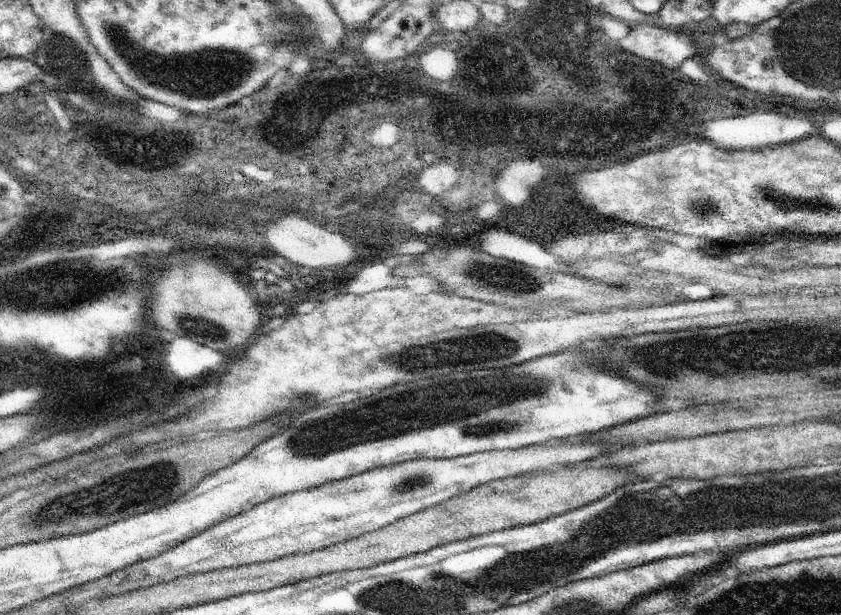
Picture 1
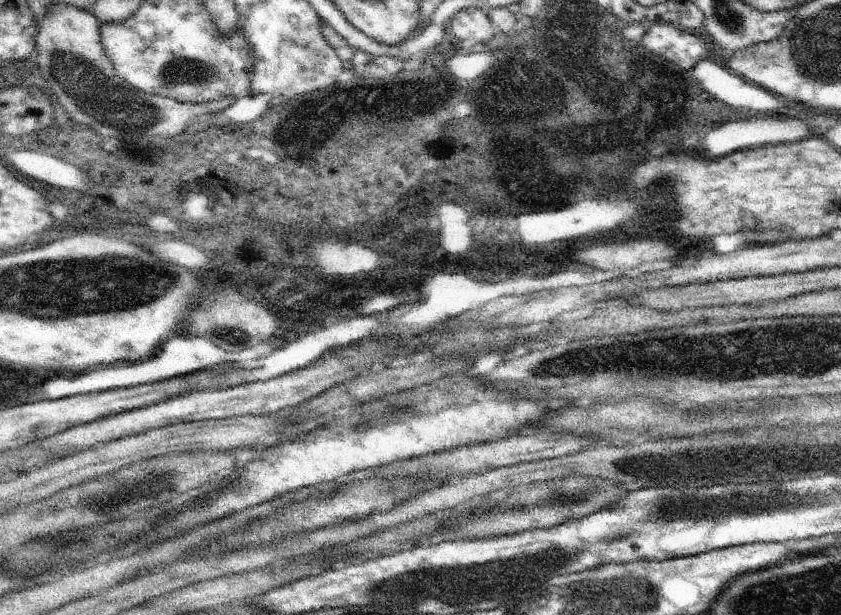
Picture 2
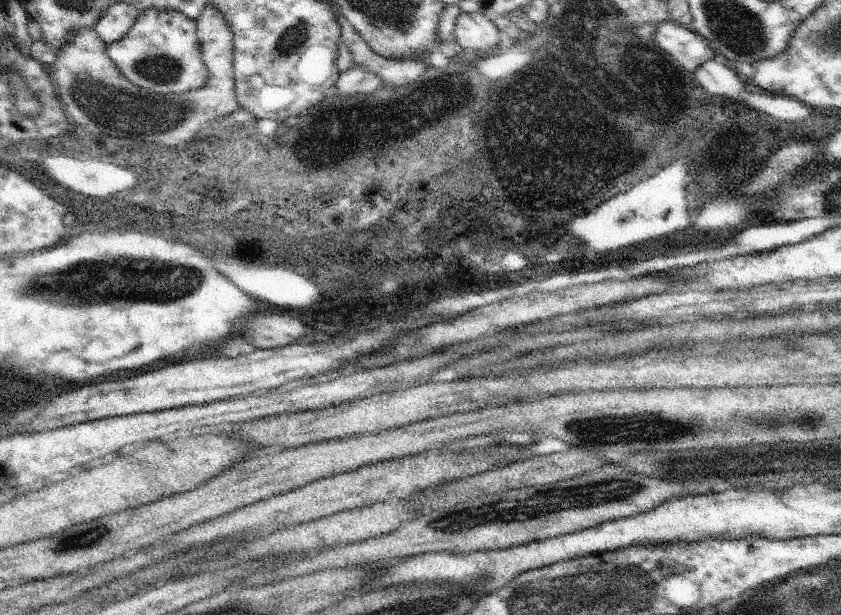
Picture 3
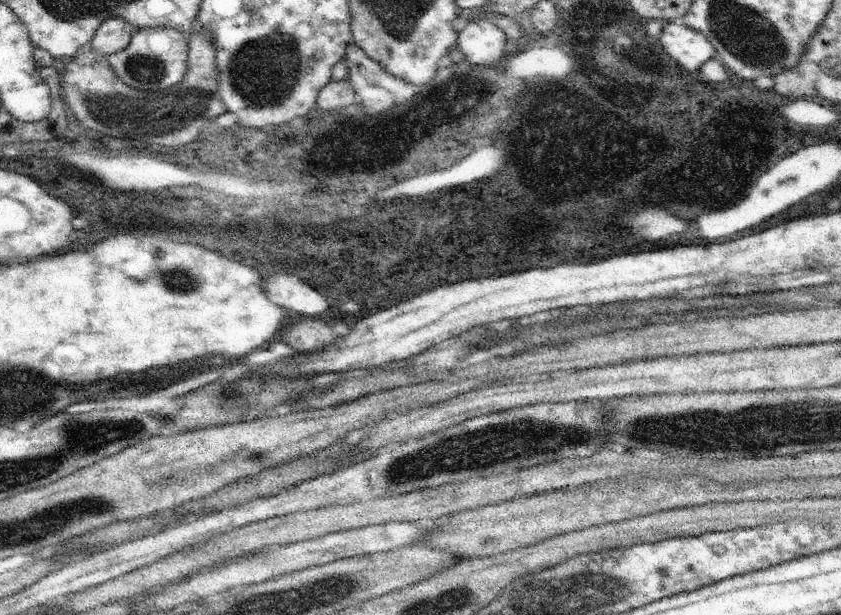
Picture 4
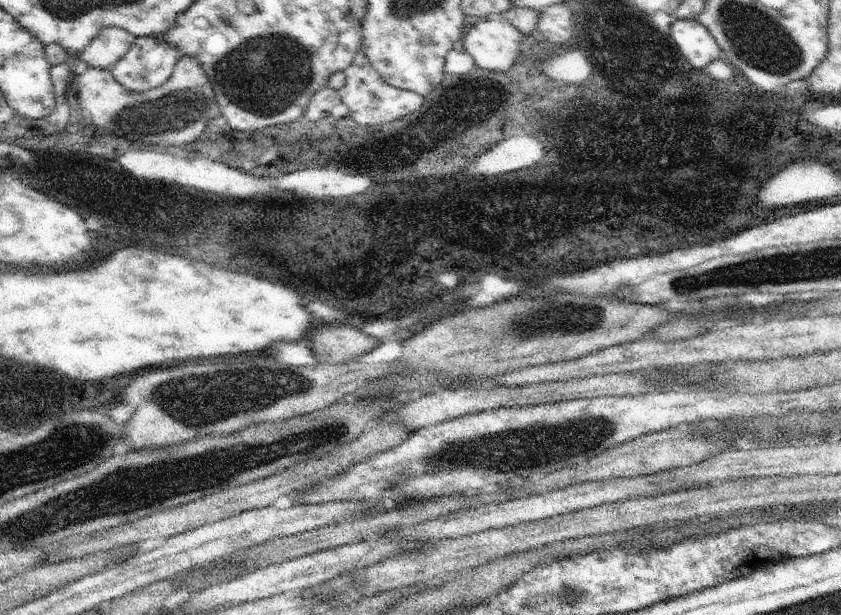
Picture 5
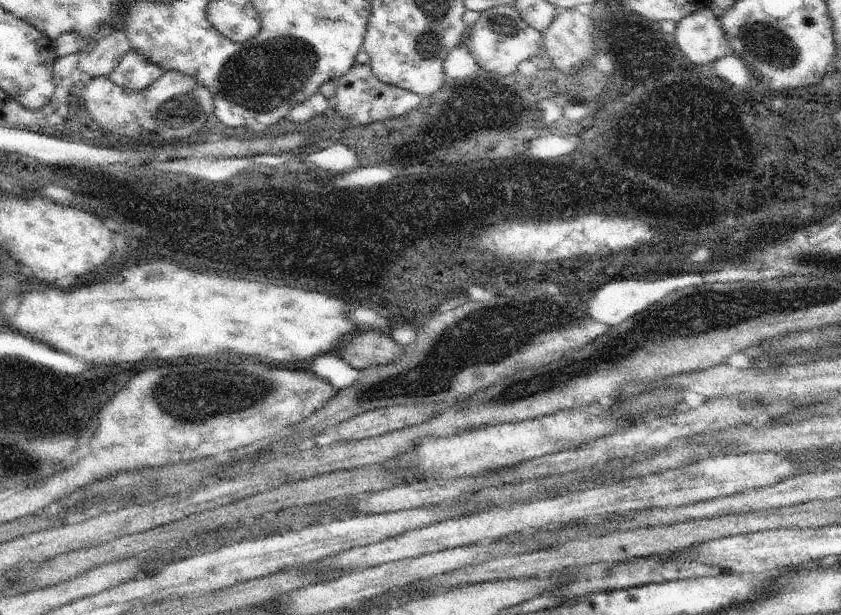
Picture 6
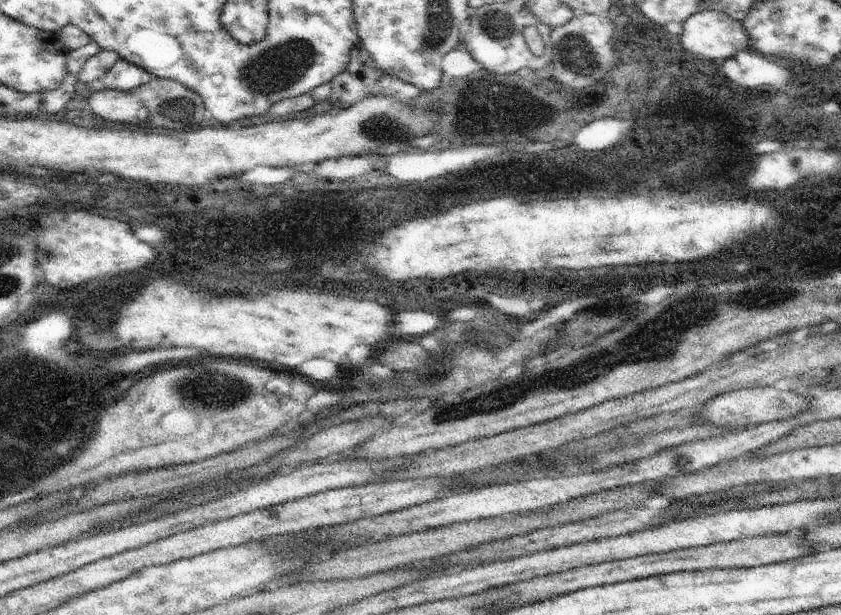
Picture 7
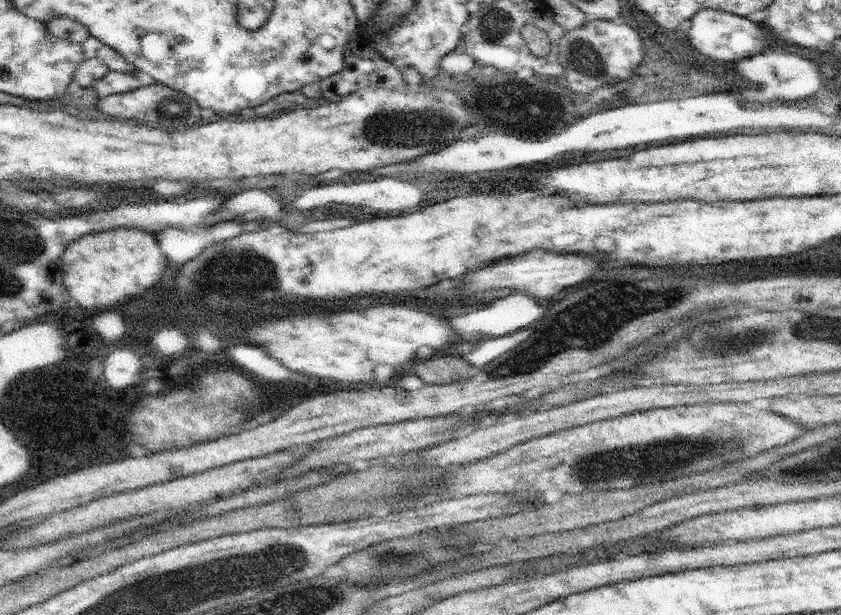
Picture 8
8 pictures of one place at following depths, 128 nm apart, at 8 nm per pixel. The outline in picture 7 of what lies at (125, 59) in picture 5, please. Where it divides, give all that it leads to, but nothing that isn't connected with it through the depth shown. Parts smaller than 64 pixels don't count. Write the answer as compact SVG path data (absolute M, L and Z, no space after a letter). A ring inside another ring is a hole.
M119 59L97 85L104 89L108 88L108 90L128 92L150 83L153 79L155 77L140 66Z

